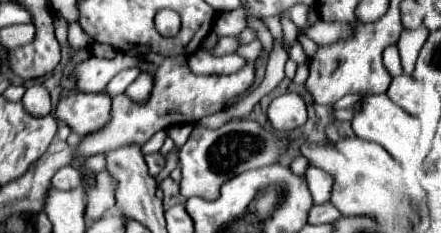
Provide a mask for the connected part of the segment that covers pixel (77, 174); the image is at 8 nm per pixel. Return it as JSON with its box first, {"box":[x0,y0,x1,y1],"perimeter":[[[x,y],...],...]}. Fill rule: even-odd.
{"box":[52,166,84,190],"perimeter":[[[66,166],[66,168],[60,168],[60,170],[54,174],[52,186],[60,188],[60,190],[66,190],[66,188],[72,190],[72,188],[82,186],[82,178],[84,178],[84,174],[82,174],[78,168]]]}

